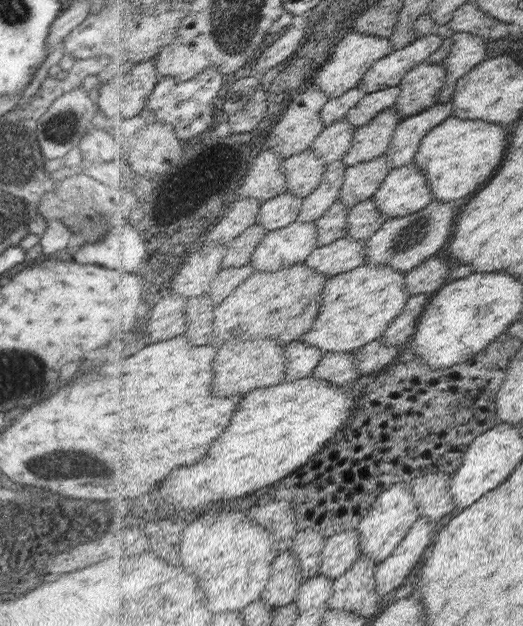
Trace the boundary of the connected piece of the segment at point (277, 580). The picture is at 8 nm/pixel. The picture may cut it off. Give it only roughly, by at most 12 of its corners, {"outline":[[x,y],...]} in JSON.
{"outline":[[280,552],[263,594],[278,608],[297,602],[304,582],[295,552]]}

